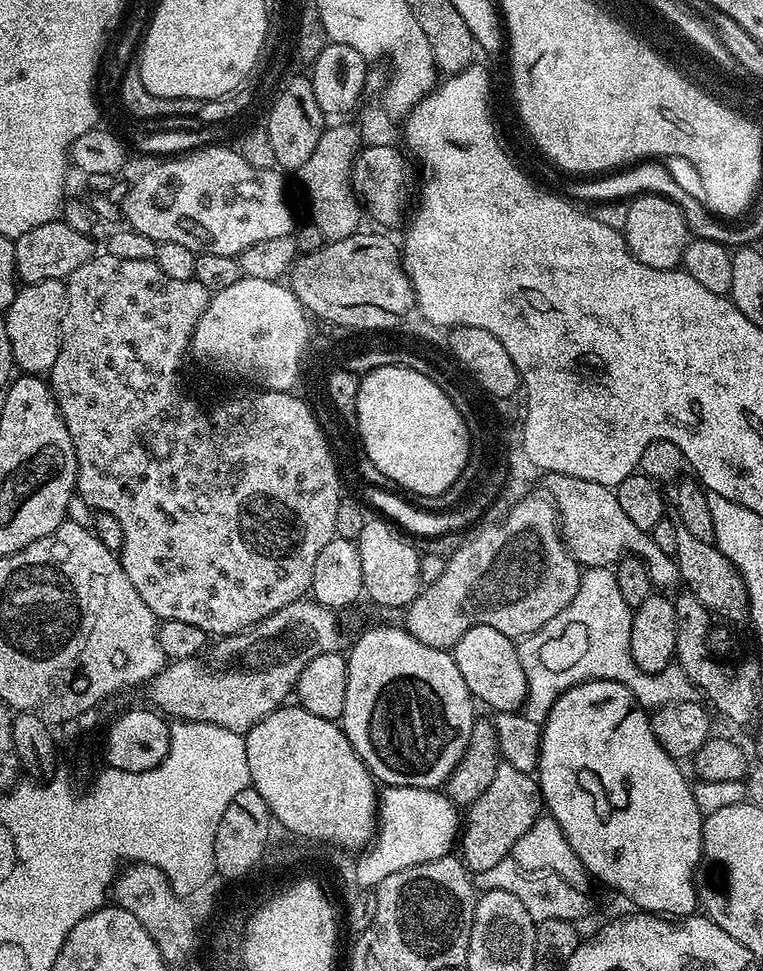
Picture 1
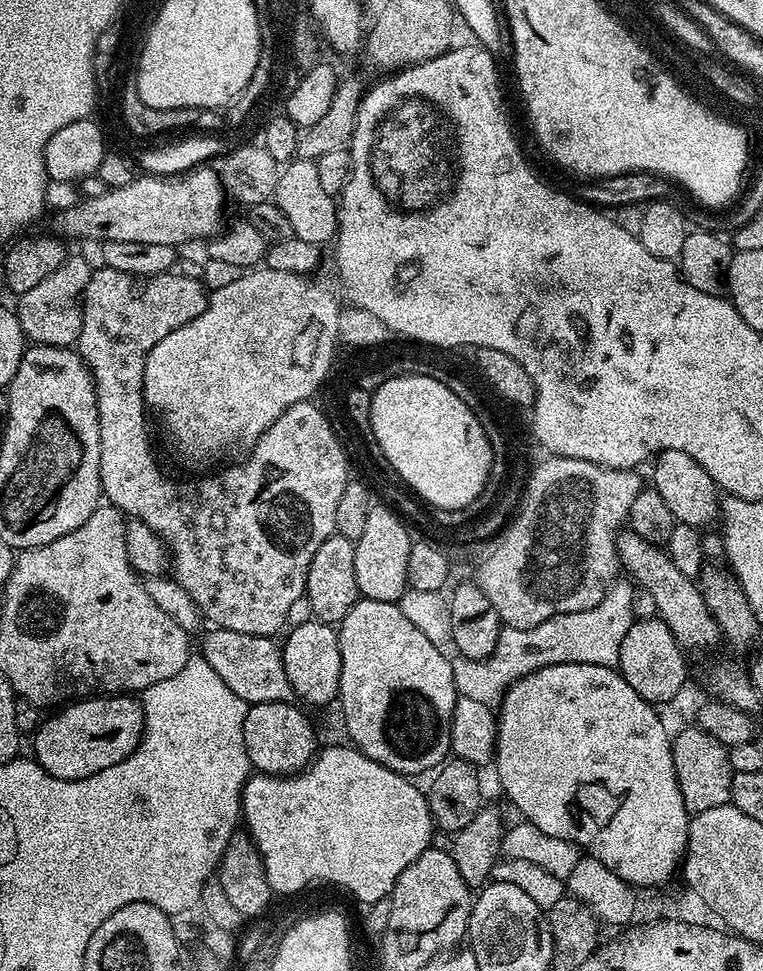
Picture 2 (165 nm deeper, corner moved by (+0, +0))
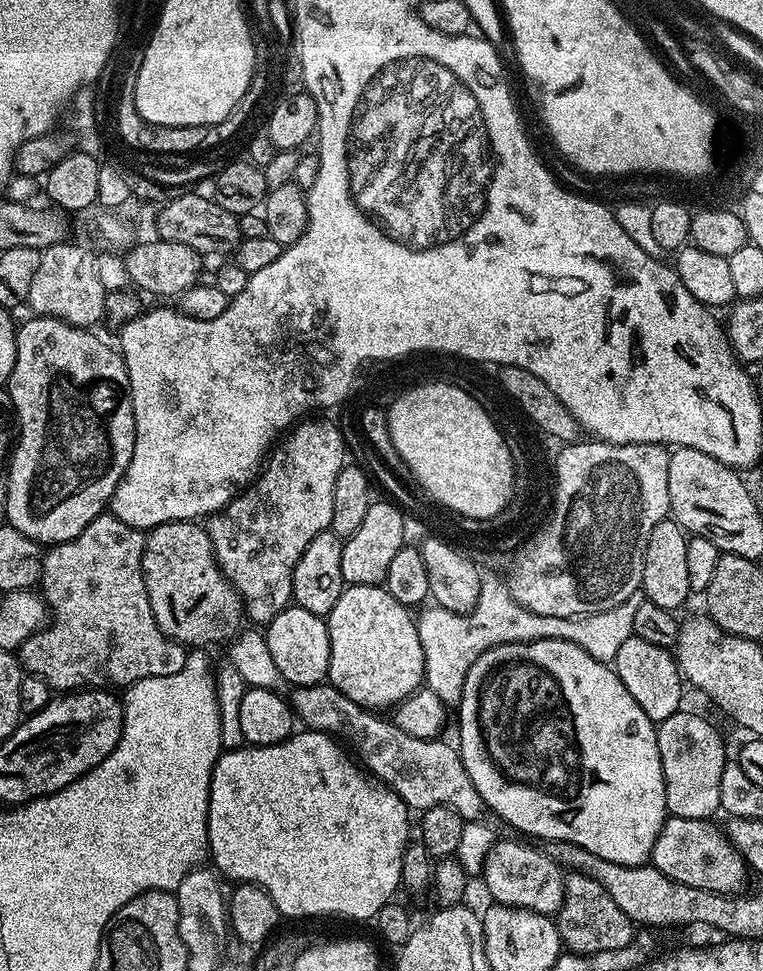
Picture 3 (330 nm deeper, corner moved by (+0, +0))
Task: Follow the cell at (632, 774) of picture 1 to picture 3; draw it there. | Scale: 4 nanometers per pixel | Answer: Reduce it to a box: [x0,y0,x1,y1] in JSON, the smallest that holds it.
[458,638,669,868]

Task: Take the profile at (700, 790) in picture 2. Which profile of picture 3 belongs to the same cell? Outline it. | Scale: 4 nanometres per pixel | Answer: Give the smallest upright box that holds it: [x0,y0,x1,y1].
[656,710,726,820]

